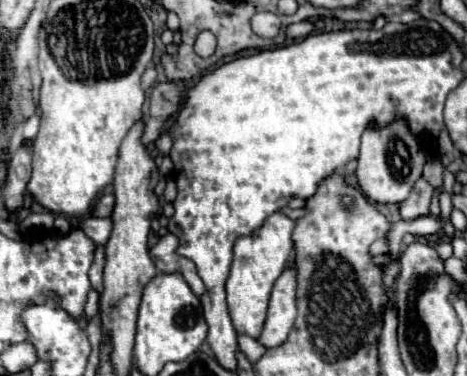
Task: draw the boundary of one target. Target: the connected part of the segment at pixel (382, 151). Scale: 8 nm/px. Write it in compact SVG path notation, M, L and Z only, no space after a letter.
M397 120L383 130L367 130L361 138L361 154L359 154L359 188L367 196L369 202L375 204L401 204L409 198L413 184L421 178L421 170L425 164L425 154L409 132L407 124Z

